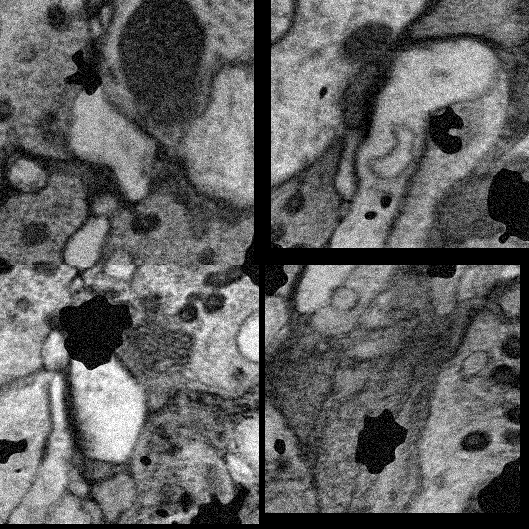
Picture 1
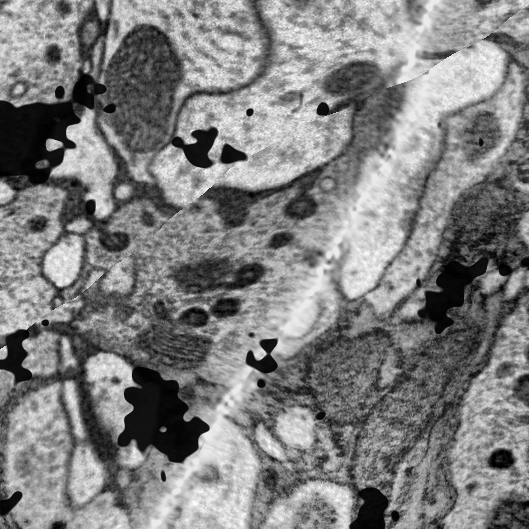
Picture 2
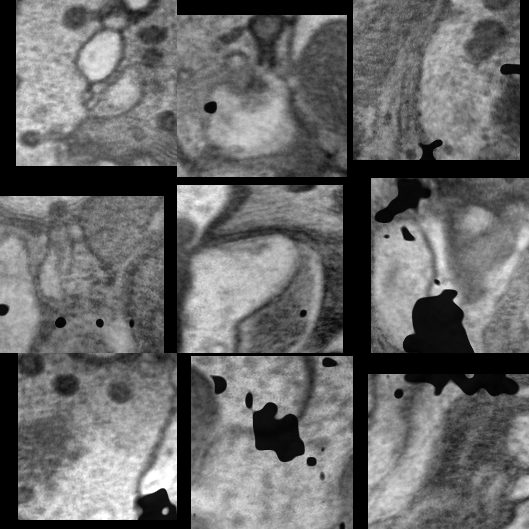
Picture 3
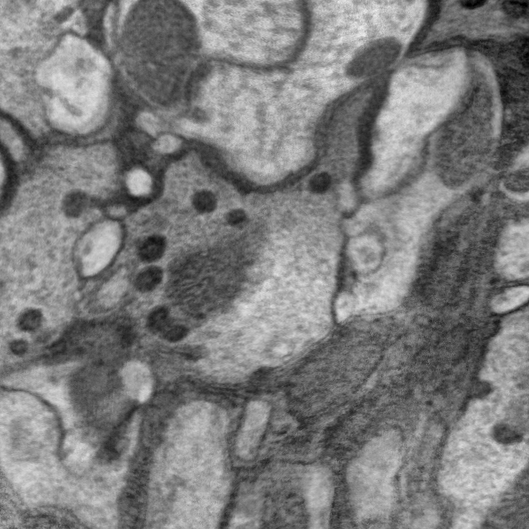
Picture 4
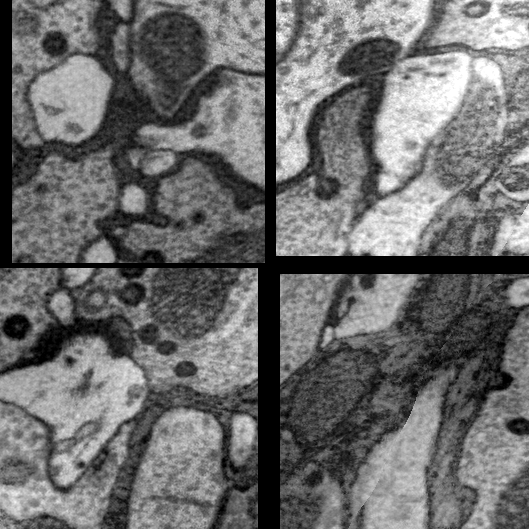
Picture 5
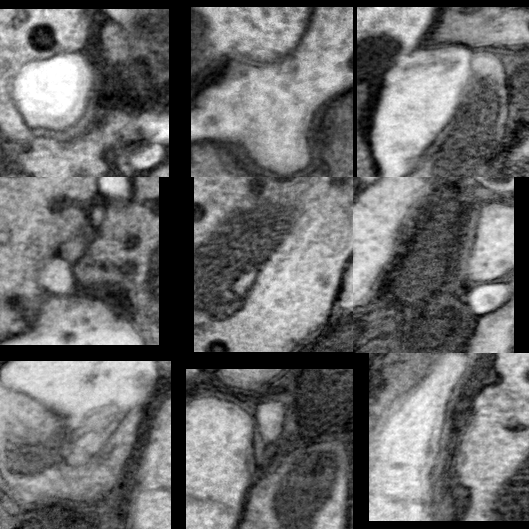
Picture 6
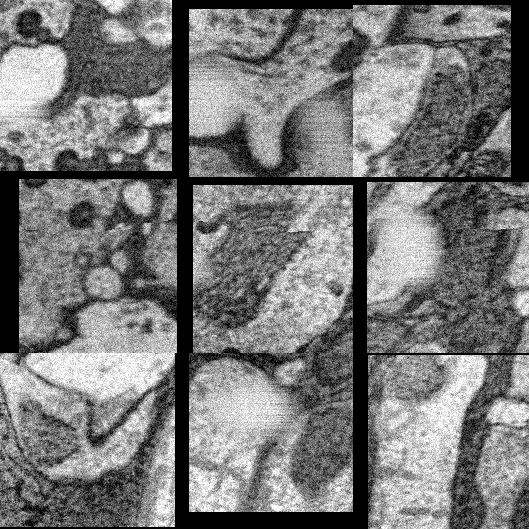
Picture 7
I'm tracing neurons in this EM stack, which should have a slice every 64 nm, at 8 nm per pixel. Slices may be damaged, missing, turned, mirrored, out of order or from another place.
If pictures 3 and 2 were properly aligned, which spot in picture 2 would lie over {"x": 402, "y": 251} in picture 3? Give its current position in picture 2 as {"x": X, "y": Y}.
{"x": 34, "y": 424}

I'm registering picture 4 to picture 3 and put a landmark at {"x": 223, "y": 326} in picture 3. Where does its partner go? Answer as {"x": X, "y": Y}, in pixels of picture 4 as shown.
{"x": 412, "y": 139}

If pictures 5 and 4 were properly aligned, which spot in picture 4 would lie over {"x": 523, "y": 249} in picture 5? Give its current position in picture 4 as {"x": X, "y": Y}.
{"x": 509, "y": 277}

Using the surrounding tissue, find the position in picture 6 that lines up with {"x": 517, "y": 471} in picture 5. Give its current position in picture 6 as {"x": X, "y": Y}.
{"x": 510, "y": 470}

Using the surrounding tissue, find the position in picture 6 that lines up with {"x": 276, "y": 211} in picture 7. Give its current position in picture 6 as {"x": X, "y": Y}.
{"x": 291, "y": 201}

